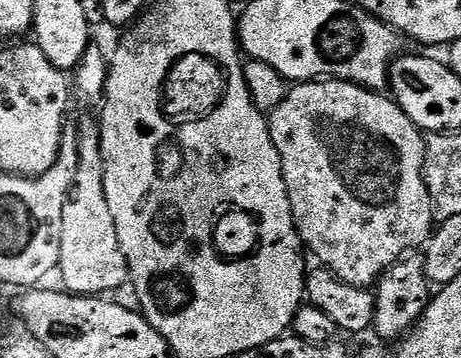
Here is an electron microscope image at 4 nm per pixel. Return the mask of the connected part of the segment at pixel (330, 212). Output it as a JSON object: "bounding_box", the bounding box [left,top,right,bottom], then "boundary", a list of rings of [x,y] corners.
{"bounding_box":[268,79,434,289],"boundary":[[[321,79],[319,81],[302,81],[289,88],[286,99],[278,103],[268,117],[268,130],[274,139],[274,147],[278,147],[278,155],[282,163],[282,175],[286,179],[286,191],[290,195],[290,211],[294,215],[296,233],[300,244],[309,254],[317,257],[323,268],[329,269],[338,279],[363,289],[375,286],[380,276],[385,273],[401,257],[419,250],[434,232],[434,210],[430,191],[424,182],[424,143],[425,134],[402,111],[391,96],[383,92],[366,89],[363,85],[355,85],[352,81]]]}

